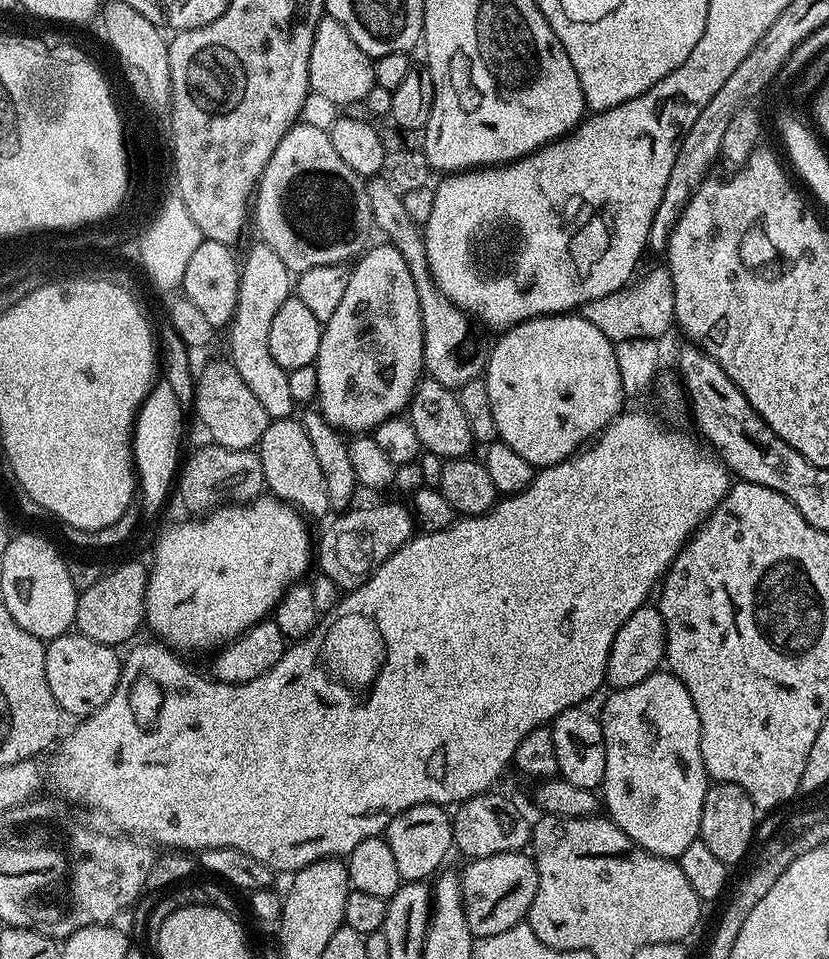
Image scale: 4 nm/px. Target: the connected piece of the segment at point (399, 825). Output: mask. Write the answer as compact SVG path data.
M438 804L410 806L410 810L398 814L390 821L386 839L394 853L401 881L427 881L445 867L444 859L453 855L452 816L447 807Z

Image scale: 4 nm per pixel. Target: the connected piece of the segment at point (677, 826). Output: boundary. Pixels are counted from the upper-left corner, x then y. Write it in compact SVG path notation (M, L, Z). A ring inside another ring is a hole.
M657 670L650 678L638 682L638 686L618 688L611 694L613 696L604 704L604 713L599 713L598 716L602 726L602 734L604 735L604 745L606 746L606 774L604 775L602 785L603 807L606 809L606 812L608 808L607 815L635 842L637 848L644 848L655 856L678 858L682 854L682 850L686 850L686 846L693 844L699 837L702 810L704 809L706 794L710 787L710 777L702 762L698 710L694 710L694 702L690 698L686 686L682 686L680 679L667 670Z

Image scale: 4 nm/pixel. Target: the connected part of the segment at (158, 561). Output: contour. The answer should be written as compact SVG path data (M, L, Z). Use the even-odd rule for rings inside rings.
M271 494L261 495L259 498L246 504L233 504L231 506L222 506L213 514L205 518L197 519L196 524L176 524L160 541L156 544L156 557L150 563L148 573L148 589L144 599L144 618L147 627L152 627L152 632L157 641L163 642L168 648L175 650L177 653L184 652L208 652L219 650L226 644L231 644L244 632L249 632L255 624L262 623L263 620L269 619L275 613L280 605L280 599L291 590L291 588L303 581L308 572L308 563L314 560L314 540L308 537L309 521L284 500L277 500Z

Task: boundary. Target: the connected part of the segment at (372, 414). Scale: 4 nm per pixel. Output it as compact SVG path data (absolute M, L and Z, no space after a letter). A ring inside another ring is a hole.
M383 242L377 248L369 247L351 265L346 282L346 294L342 294L342 302L338 302L338 310L334 310L334 318L330 318L324 325L320 334L320 345L316 355L314 373L316 372L316 392L320 395L318 410L330 422L330 426L339 428L344 434L368 434L388 423L389 420L401 415L412 402L412 395L417 386L420 385L425 375L424 366L424 331L422 330L422 314L418 302L418 290L414 286L414 278L410 274L410 266L406 266L406 258L402 256L396 245L391 242Z

